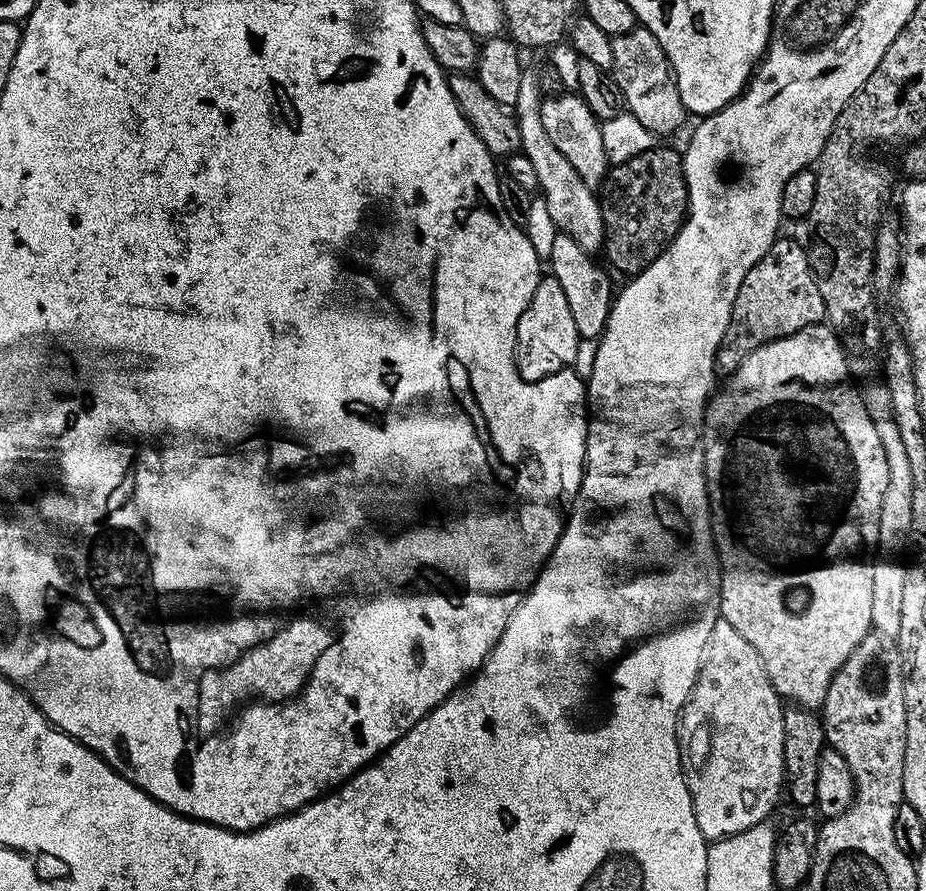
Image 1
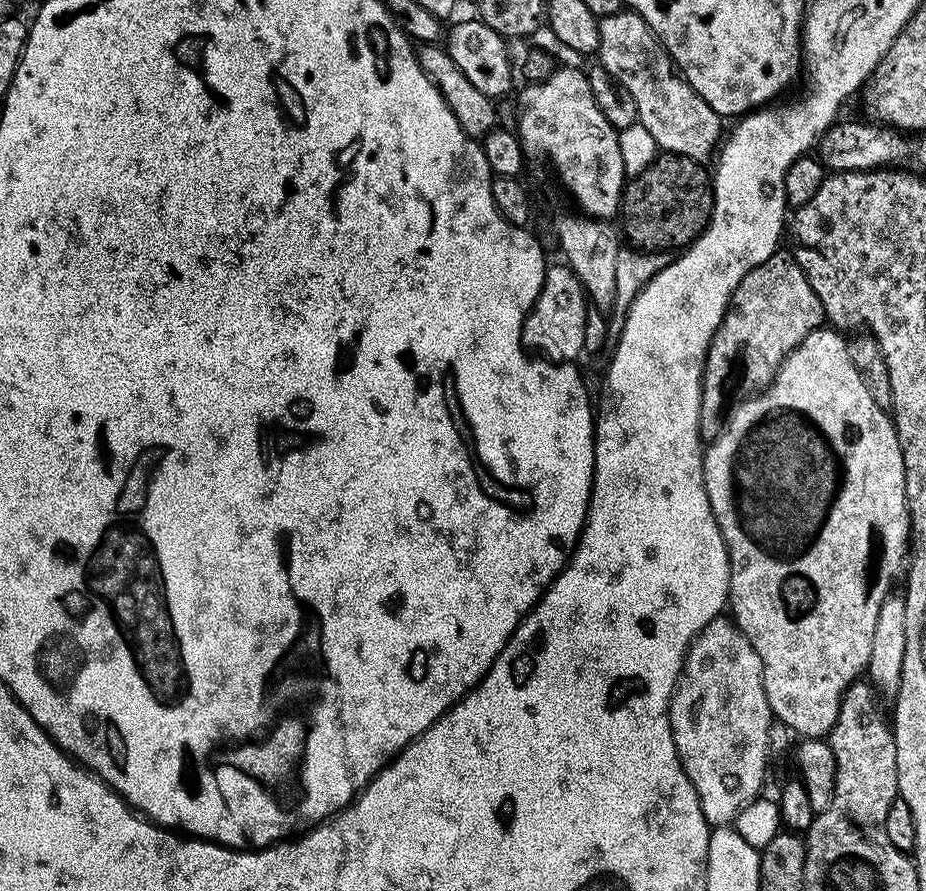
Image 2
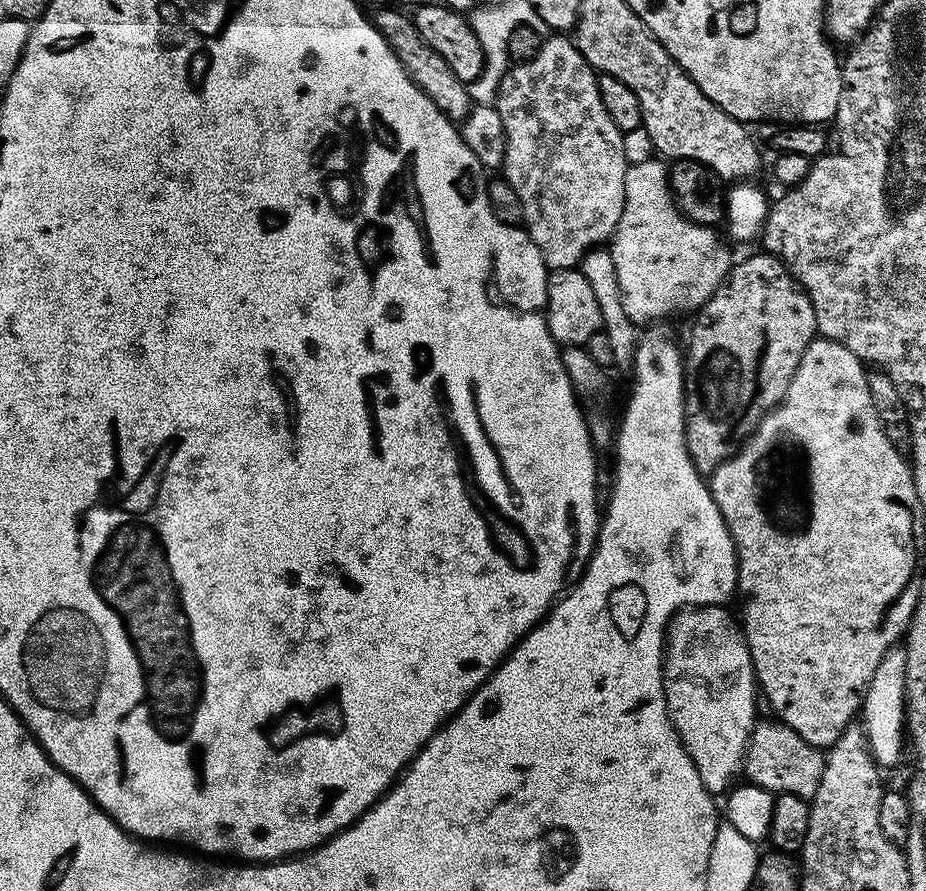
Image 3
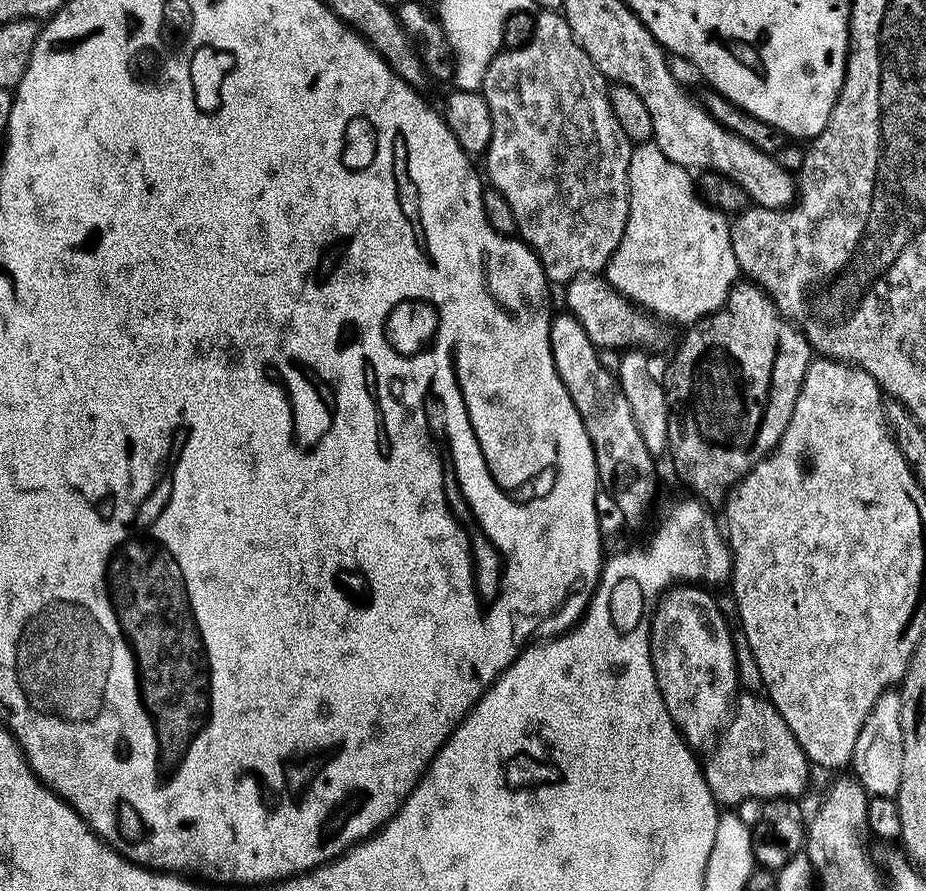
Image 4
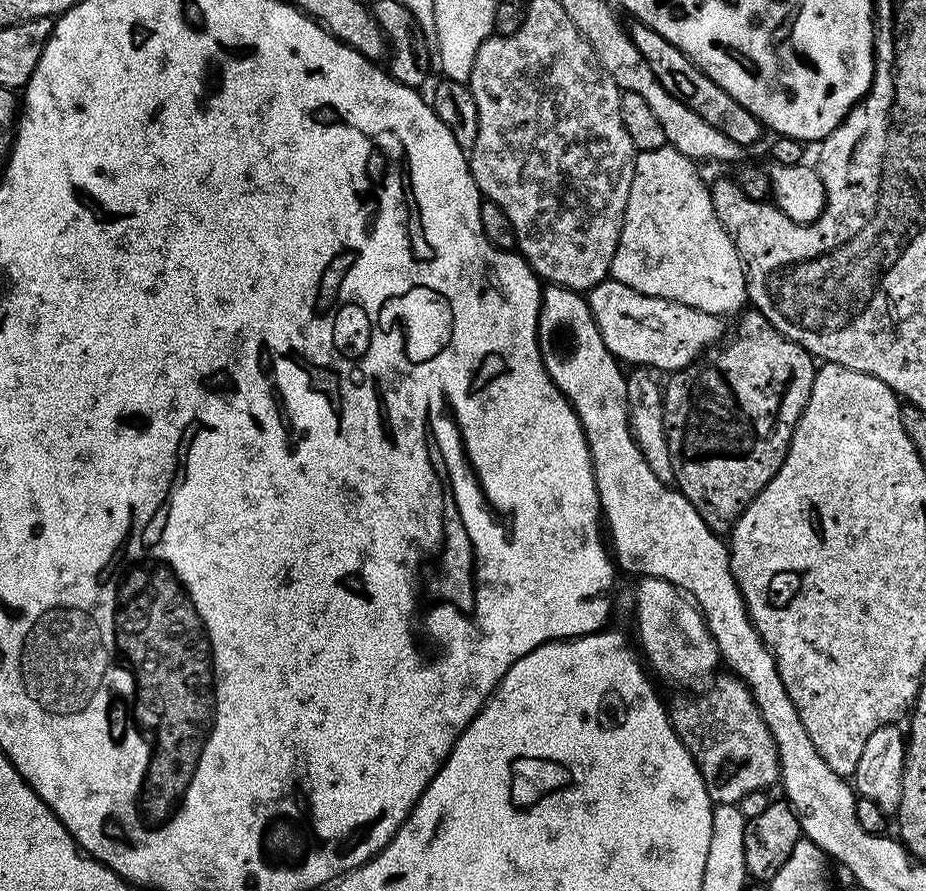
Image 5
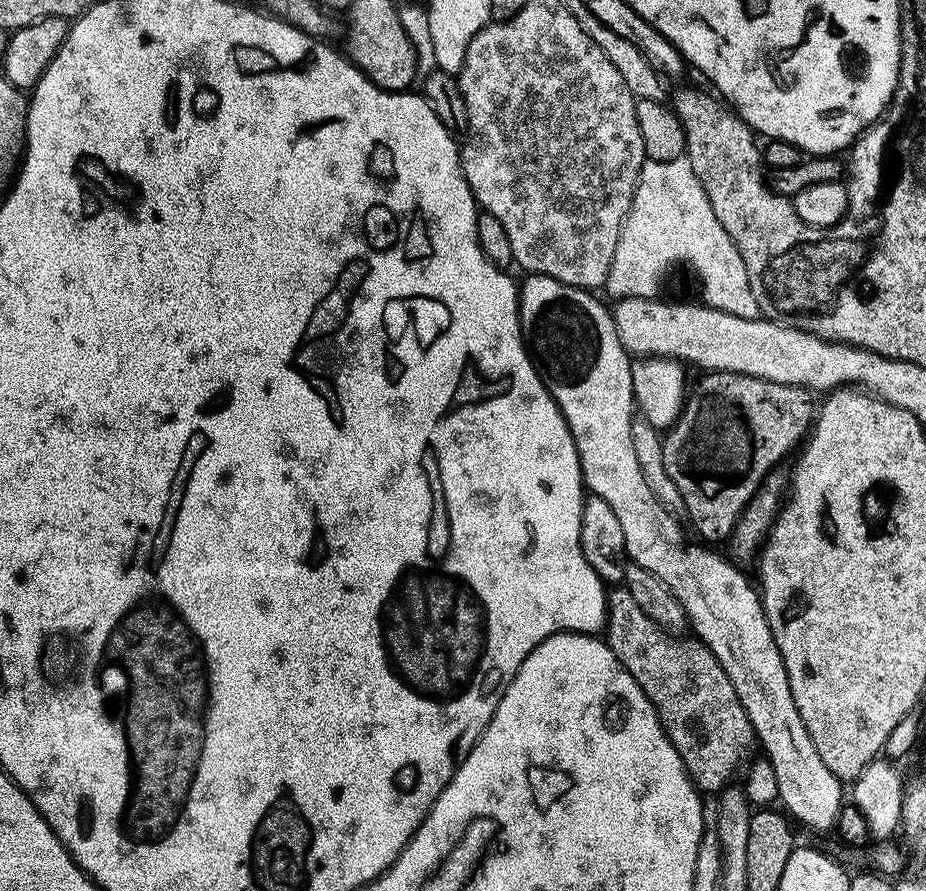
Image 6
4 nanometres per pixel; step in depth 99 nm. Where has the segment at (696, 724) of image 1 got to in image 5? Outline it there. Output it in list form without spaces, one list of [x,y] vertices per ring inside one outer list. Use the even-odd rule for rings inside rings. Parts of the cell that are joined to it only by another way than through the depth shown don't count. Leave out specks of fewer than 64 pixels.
[[[641,576],[636,584],[636,628],[640,631],[642,656],[664,680],[688,684],[692,676],[715,673],[720,660],[710,630],[704,625],[704,613],[696,607],[691,596],[670,582],[653,576]]]

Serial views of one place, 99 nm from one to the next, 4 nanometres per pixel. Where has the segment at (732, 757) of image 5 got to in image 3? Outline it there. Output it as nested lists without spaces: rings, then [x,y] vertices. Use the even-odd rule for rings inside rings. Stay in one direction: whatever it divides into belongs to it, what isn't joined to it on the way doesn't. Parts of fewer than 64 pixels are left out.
[[[761,719],[752,729],[748,749],[744,752],[743,775],[747,783],[757,784],[770,793],[811,801],[812,795],[818,790],[818,782],[822,782],[825,753],[806,742],[788,724],[771,719]]]

